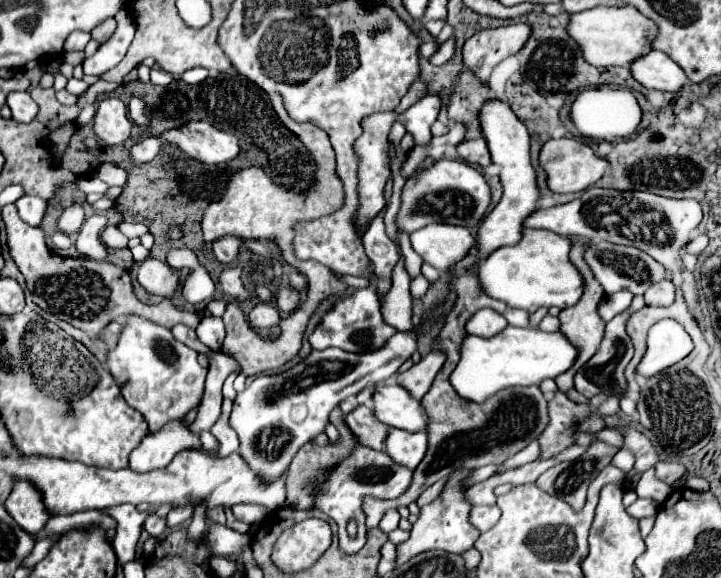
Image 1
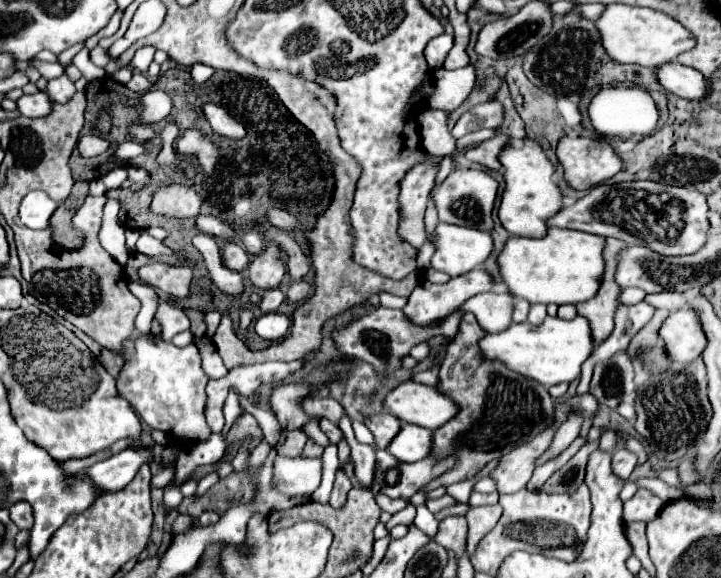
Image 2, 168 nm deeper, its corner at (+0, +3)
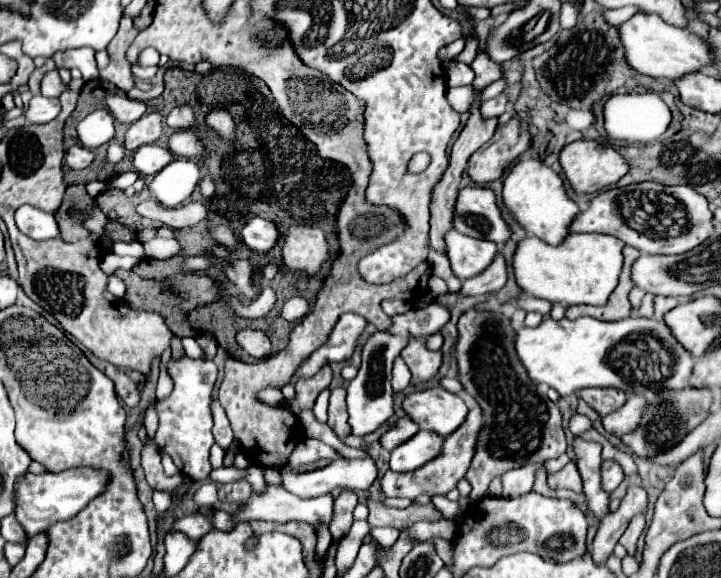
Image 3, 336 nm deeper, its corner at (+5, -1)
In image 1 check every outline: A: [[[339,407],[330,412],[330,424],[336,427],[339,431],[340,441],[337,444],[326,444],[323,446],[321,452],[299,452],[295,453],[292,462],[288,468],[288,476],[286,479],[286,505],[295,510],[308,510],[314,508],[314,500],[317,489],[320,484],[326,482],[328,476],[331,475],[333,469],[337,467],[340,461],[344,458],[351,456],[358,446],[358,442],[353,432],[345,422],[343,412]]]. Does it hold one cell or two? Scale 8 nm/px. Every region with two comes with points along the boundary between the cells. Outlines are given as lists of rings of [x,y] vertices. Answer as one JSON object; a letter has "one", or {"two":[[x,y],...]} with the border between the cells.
{"A":"one"}

